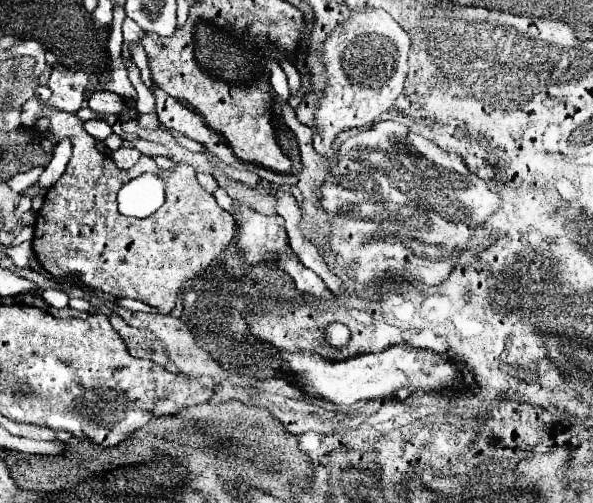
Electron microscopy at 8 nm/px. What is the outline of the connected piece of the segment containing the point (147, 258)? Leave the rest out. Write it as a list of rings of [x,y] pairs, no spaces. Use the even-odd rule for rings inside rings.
[[[47,106],[43,118],[49,120],[51,124],[49,130],[57,136],[57,140],[71,138],[73,156],[63,176],[49,188],[45,202],[39,210],[35,224],[35,238],[33,238],[33,250],[37,254],[37,260],[55,278],[77,276],[77,280],[89,288],[107,292],[115,298],[133,298],[145,302],[151,308],[161,310],[163,314],[169,314],[177,302],[179,282],[183,278],[195,276],[201,270],[205,270],[233,240],[235,236],[233,216],[225,212],[215,202],[213,194],[209,194],[197,182],[195,170],[187,162],[177,162],[175,168],[163,170],[153,162],[151,156],[143,156],[133,168],[119,170],[111,156],[97,150],[93,136],[89,136],[83,130],[83,122],[75,114],[63,110],[51,110]],[[143,172],[151,172],[161,180],[165,180],[165,204],[153,216],[143,220],[121,216],[117,212],[117,192],[125,182],[129,182],[135,176],[141,176]]]

